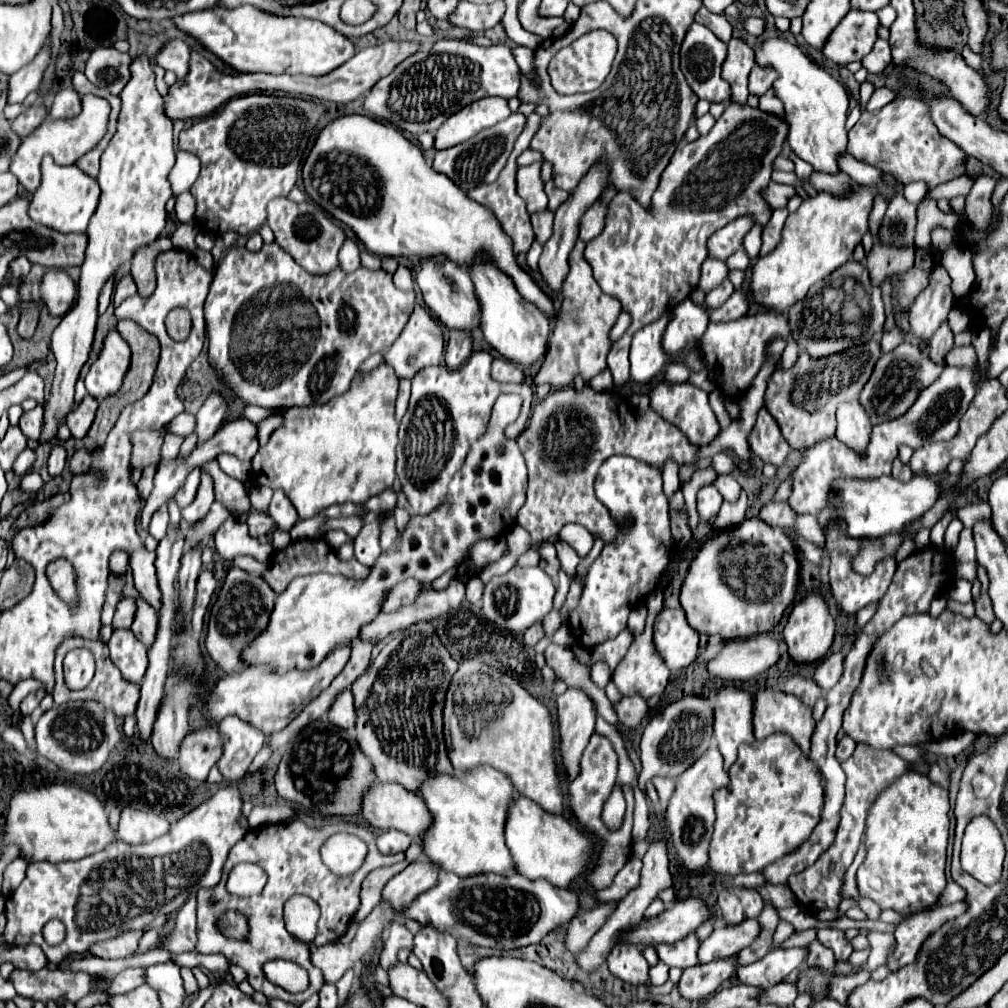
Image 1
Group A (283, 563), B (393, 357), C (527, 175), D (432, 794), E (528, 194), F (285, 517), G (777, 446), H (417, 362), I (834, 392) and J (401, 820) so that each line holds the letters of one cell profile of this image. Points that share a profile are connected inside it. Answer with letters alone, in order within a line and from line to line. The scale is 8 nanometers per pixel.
A
B H
C E
D
F
G
I
J

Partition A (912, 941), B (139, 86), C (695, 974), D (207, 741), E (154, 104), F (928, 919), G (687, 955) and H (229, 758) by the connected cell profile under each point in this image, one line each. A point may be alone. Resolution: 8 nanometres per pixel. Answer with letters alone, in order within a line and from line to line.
A F
B E
C
D
G
H

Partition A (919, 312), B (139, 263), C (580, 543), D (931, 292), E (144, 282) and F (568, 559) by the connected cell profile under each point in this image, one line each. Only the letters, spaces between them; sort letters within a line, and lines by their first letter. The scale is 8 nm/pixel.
A D
B E
C
F

